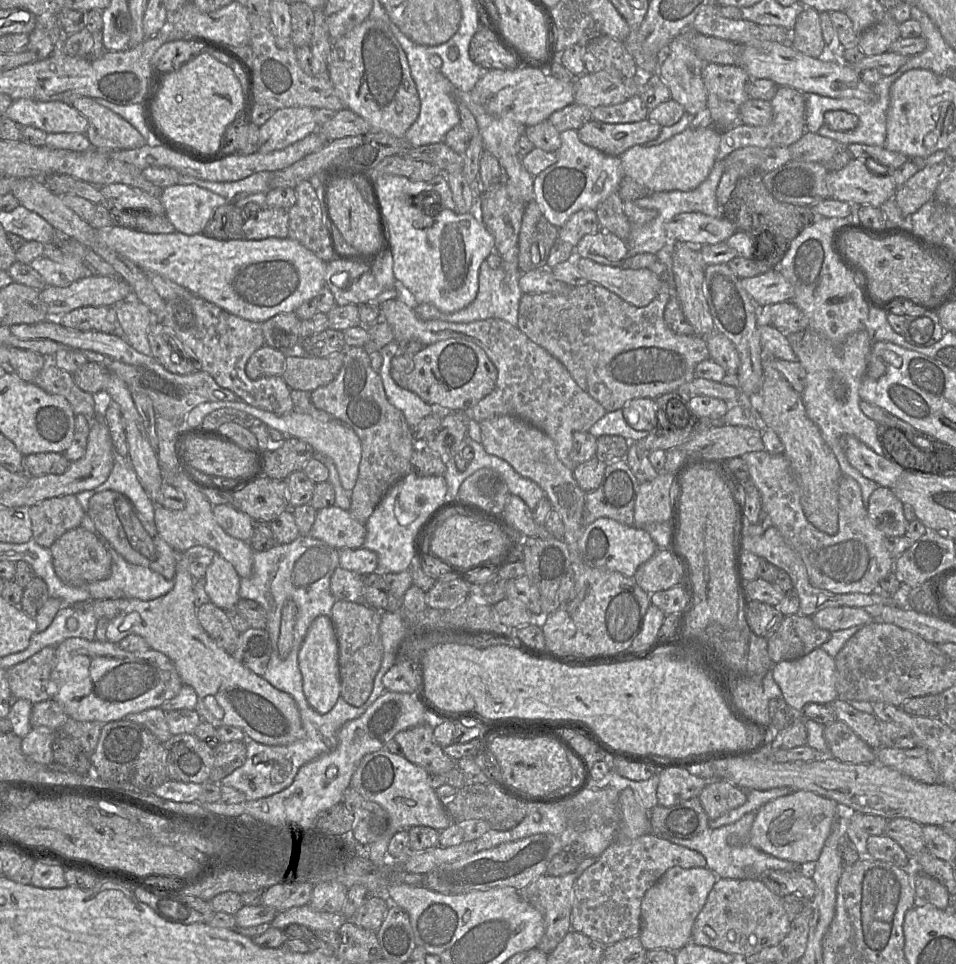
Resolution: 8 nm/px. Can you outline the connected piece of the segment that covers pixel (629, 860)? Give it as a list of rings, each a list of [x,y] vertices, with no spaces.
[[[647,833],[634,840],[615,840],[600,855],[594,864],[588,867],[576,880],[573,886],[573,903],[571,912],[571,930],[584,934],[591,939],[597,940],[604,946],[611,945],[626,938],[638,936],[641,929],[641,903],[646,891],[652,887],[660,877],[672,867],[681,868],[704,868],[706,867],[706,859],[698,852],[687,849],[685,847],[670,843],[669,841],[658,837],[653,833]]]

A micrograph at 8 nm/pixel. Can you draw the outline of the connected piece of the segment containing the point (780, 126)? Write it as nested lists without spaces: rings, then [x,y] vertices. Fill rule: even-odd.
[[[778,86],[770,103],[773,109],[773,117],[769,124],[764,126],[741,124],[721,133],[716,161],[724,160],[734,150],[747,146],[761,148],[789,147],[805,133],[806,104],[803,93],[789,86]]]

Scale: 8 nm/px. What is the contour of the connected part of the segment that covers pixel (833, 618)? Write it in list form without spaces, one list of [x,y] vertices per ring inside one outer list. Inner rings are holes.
[[[847,606],[822,609],[812,615],[811,619],[816,626],[829,632],[864,626],[873,621],[865,609]]]

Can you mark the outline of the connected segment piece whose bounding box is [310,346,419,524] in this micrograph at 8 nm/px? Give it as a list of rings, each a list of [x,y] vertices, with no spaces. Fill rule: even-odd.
[[[346,346],[343,349],[343,364],[337,376],[327,385],[310,392],[310,400],[316,408],[350,426],[361,441],[359,473],[351,492],[349,512],[358,522],[366,524],[386,492],[411,472],[410,458],[419,444],[416,444],[403,412],[388,401],[379,372],[372,368],[369,353],[363,347]]]

